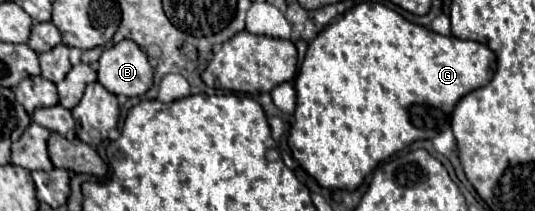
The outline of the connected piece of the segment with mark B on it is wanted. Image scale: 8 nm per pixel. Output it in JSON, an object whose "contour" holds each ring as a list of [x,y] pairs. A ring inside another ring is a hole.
{"contour":[[[124,39],[100,55],[98,81],[114,95],[138,97],[152,87],[154,67],[144,49]]]}

